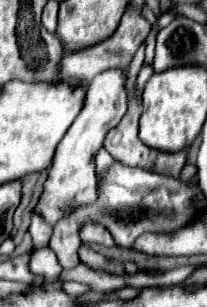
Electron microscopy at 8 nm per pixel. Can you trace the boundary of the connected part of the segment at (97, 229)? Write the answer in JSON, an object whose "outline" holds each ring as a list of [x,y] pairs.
{"outline":[[[85,223],[85,225],[81,225],[81,229],[79,229],[79,237],[81,237],[81,241],[85,241],[85,243],[101,243],[101,245],[105,245],[105,247],[113,247],[115,243],[113,243],[113,237],[111,237],[111,233],[101,225],[101,223]]]}

